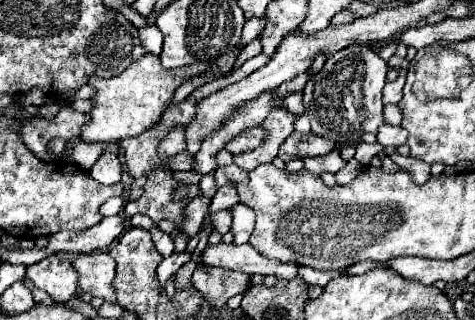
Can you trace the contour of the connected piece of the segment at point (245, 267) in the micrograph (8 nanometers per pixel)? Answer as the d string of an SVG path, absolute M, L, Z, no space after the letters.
M249 243L245 245L207 245L203 251L203 263L209 267L223 267L233 271L243 271L247 275L275 275L279 279L293 279L297 275L297 265L281 263L277 259L267 259L259 255Z

